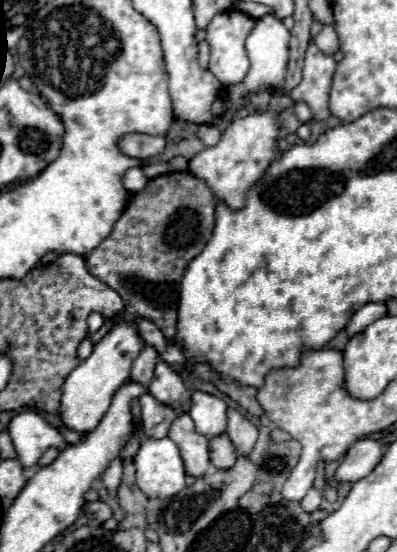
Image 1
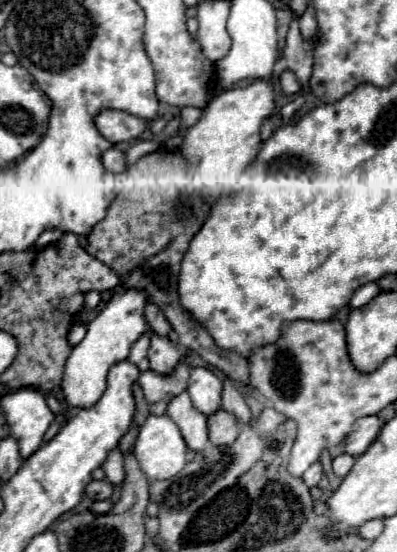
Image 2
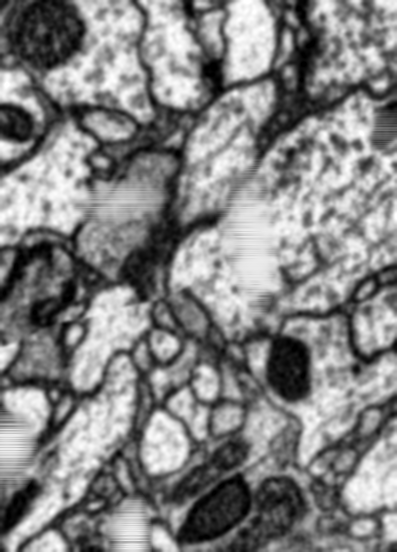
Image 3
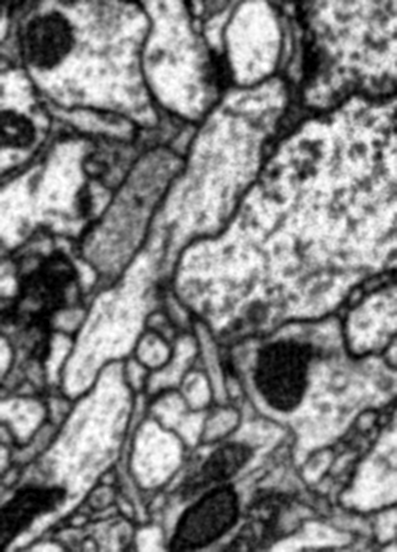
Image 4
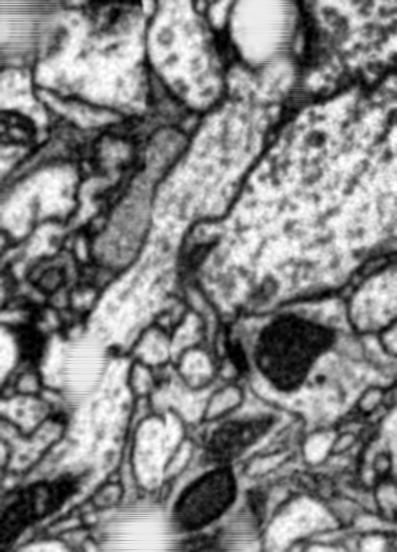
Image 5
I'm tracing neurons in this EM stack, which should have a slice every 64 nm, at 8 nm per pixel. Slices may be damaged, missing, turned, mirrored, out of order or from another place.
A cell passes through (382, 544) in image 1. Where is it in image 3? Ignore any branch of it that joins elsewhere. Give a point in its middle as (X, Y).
(361, 528)

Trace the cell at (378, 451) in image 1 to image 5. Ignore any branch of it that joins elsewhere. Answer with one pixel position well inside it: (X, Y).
(373, 397)

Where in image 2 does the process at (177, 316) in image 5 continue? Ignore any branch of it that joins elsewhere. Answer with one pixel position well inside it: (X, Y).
(156, 319)

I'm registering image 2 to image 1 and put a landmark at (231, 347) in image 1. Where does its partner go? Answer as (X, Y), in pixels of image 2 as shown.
(229, 327)

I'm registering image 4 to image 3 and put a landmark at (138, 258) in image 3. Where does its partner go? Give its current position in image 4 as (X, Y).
(143, 263)

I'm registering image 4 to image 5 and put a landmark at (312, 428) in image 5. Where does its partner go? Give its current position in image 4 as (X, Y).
(312, 444)

